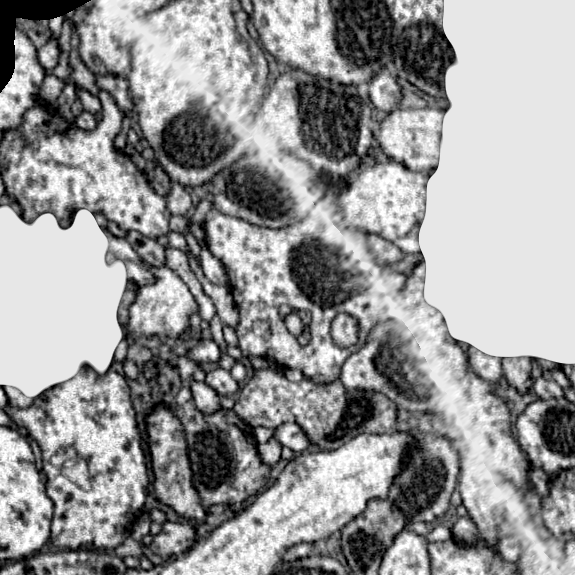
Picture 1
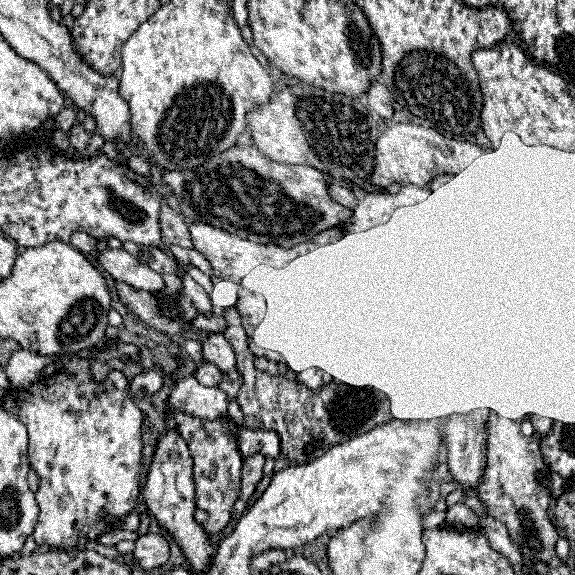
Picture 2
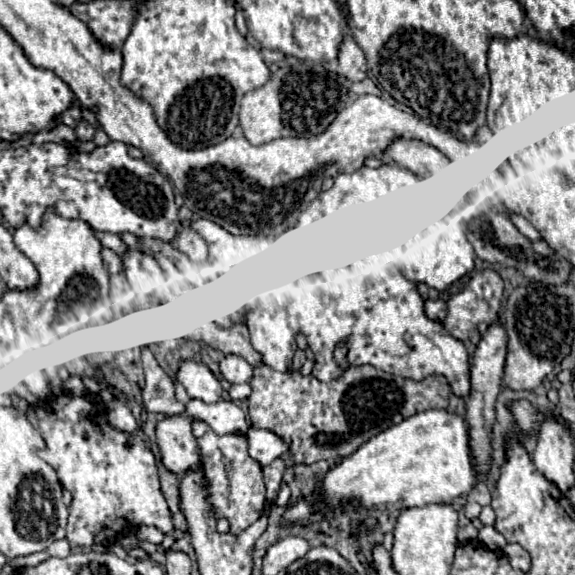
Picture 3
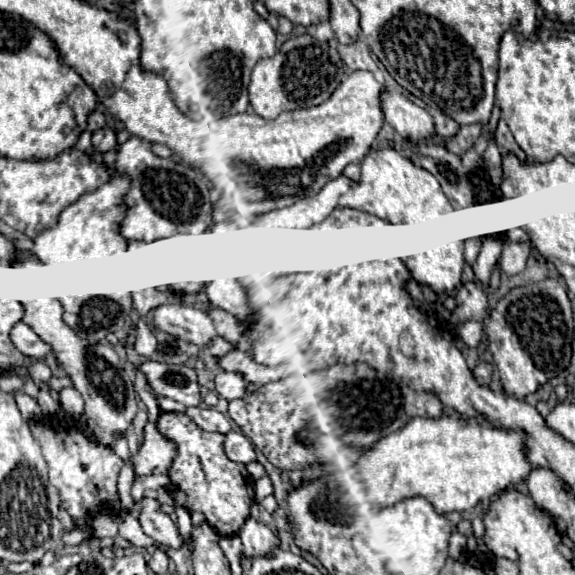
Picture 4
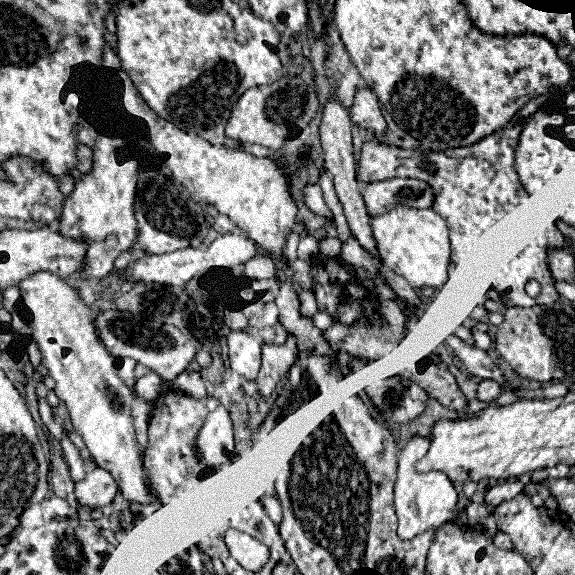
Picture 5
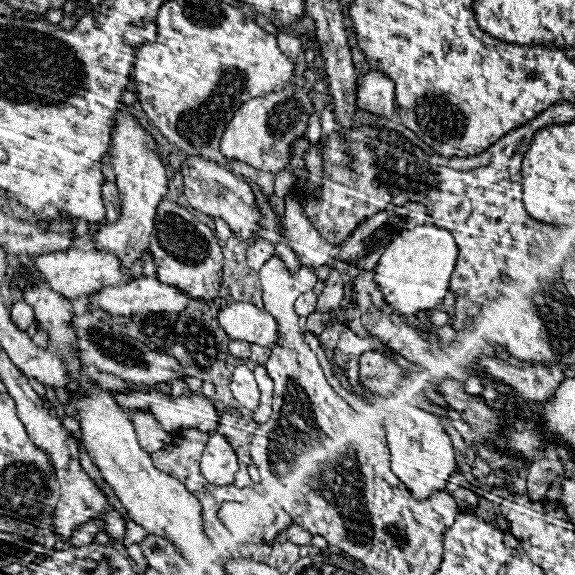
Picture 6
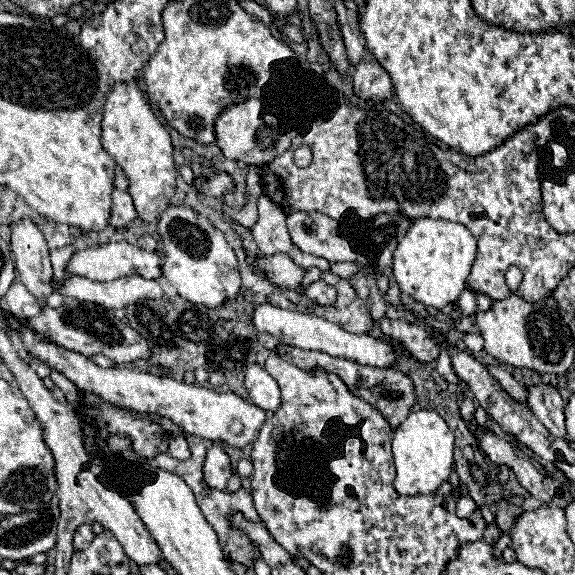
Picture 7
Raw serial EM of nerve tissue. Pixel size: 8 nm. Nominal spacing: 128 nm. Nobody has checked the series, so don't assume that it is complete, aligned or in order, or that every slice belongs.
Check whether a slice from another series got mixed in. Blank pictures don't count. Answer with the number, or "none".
none

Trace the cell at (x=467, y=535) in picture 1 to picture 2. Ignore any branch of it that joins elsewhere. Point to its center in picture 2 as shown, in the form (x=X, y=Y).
(x=459, y=515)

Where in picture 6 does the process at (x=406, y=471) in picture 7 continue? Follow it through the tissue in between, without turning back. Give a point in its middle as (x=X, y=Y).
(x=422, y=453)

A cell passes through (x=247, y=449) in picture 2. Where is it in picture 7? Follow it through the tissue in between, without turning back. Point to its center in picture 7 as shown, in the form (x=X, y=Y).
(x=217, y=472)

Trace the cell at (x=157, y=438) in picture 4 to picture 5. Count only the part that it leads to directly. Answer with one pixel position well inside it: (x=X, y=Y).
(x=99, y=489)

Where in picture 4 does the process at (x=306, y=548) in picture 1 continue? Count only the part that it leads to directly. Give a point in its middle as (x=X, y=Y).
(x=257, y=537)

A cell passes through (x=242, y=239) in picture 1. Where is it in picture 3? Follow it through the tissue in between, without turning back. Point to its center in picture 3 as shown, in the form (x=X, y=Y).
(x=375, y=313)

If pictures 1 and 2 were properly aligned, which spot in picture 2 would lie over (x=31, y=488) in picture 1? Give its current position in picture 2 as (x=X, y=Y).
(x=15, y=487)

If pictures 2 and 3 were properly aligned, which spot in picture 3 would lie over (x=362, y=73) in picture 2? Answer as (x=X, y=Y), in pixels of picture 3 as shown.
(x=349, y=46)

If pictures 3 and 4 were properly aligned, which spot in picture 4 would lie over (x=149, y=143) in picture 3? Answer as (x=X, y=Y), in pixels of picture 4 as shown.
(x=167, y=134)

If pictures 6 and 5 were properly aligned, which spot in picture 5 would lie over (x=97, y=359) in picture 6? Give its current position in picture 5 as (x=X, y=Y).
(x=89, y=334)

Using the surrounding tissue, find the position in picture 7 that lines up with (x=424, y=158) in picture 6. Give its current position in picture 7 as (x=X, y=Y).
(x=430, y=152)

